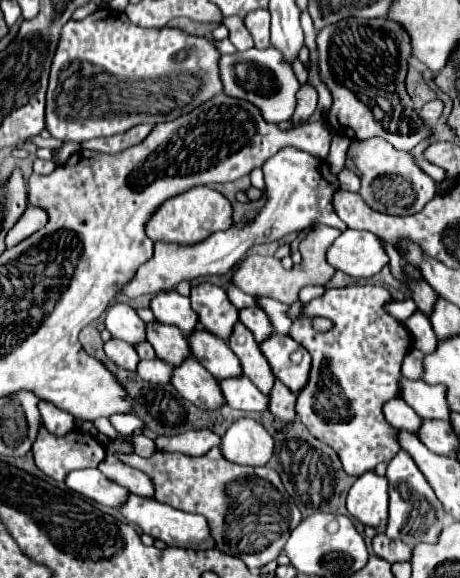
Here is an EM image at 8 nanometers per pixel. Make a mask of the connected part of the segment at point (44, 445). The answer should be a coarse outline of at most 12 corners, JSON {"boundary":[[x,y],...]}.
{"boundary":[[44,425],[32,445],[38,469],[64,481],[98,467],[104,445],[90,433],[52,435]]}

